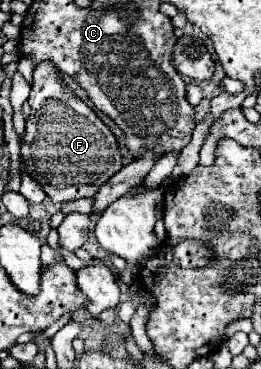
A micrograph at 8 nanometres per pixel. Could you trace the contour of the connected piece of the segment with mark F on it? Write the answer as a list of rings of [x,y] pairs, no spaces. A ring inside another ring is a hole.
[[[44,61],[34,69],[34,85],[28,103],[32,113],[26,119],[20,155],[26,173],[42,185],[52,203],[86,197],[86,193],[90,193],[90,167],[118,167],[118,163],[122,163],[112,131],[82,99],[62,85],[60,73],[52,61]]]

